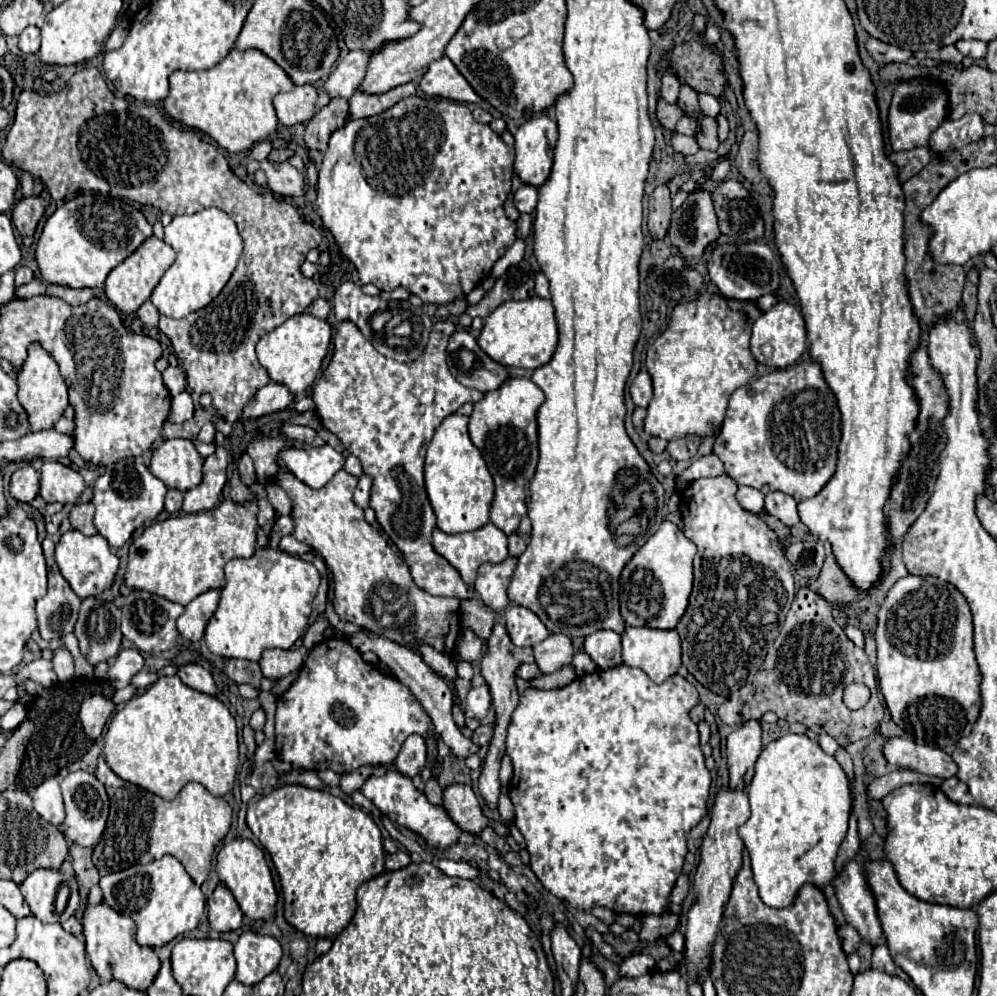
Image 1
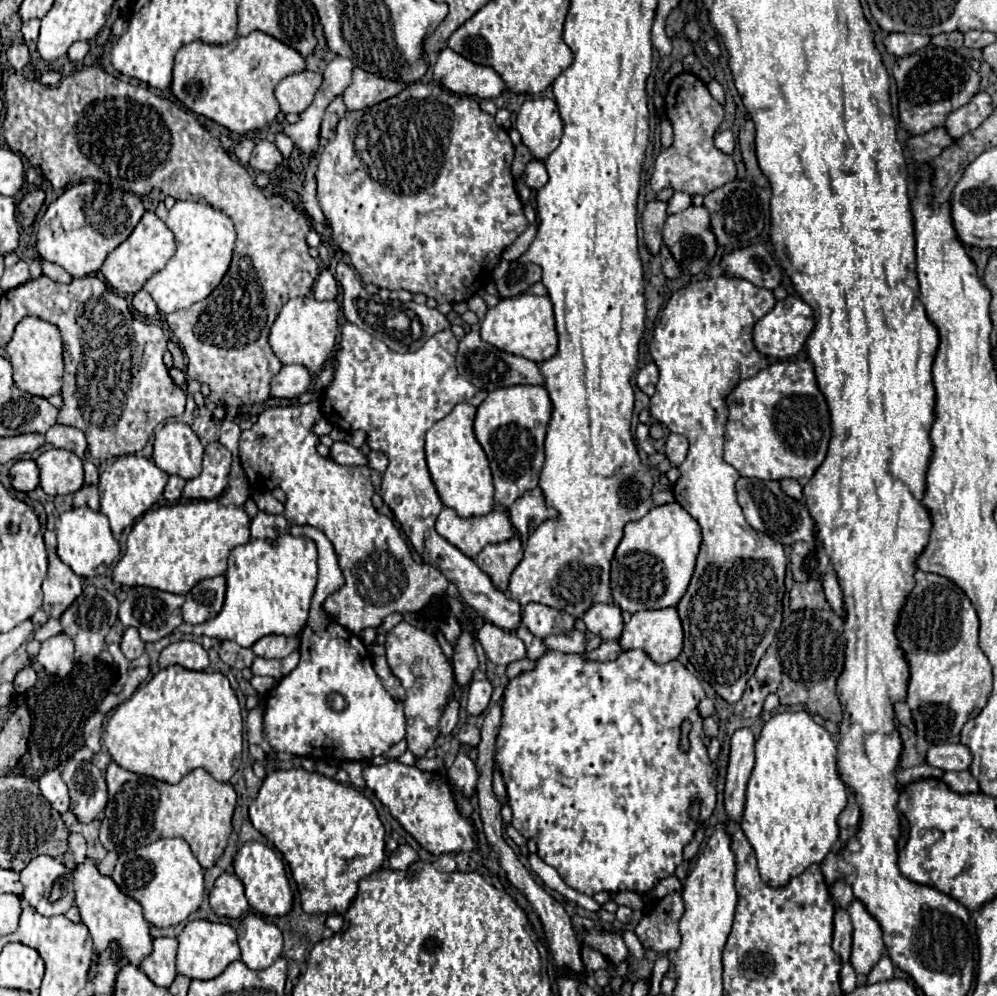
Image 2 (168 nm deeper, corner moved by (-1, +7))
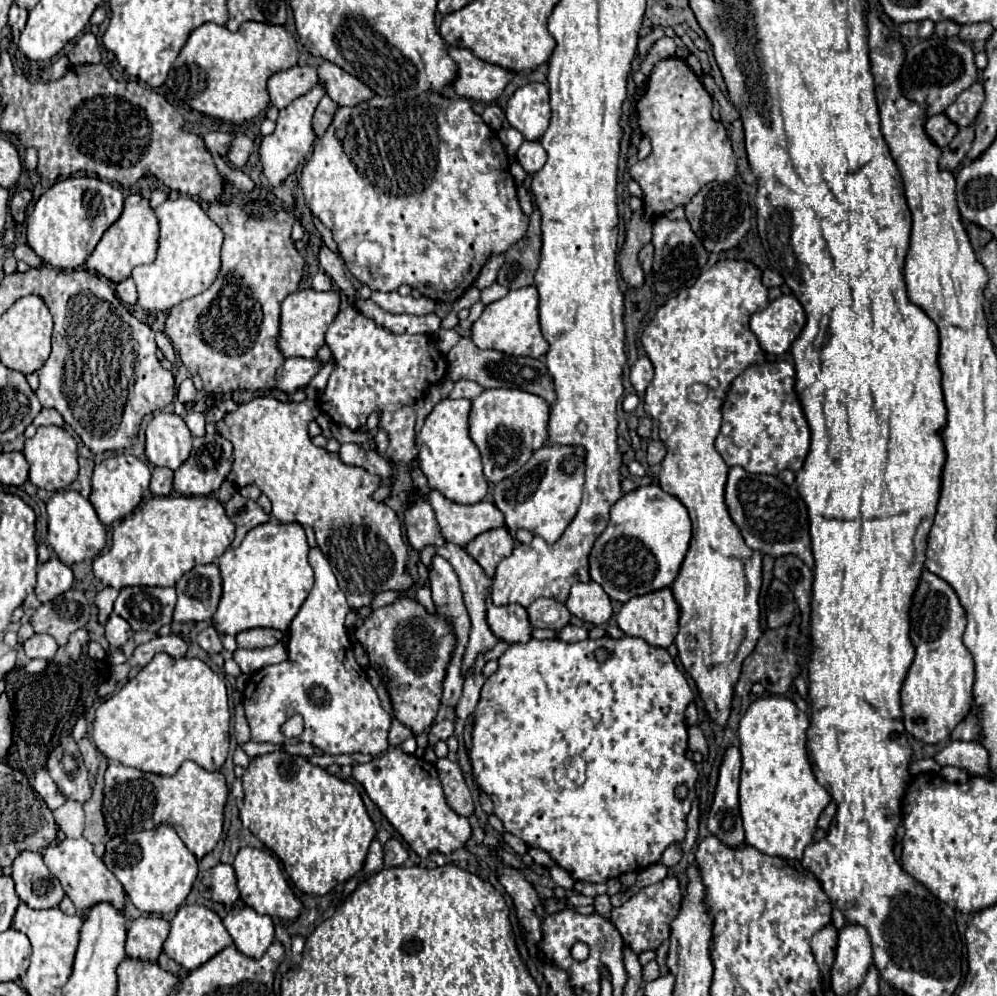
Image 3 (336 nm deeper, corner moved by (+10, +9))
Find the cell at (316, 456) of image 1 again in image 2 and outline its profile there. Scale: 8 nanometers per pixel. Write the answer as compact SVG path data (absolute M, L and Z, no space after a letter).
M334 443L330 447L330 453L332 459L342 465L368 465L368 457L350 443Z

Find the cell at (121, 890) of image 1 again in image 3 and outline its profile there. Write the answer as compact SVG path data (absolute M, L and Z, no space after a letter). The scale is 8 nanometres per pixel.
M159 825L151 831L129 833L125 837L113 837L107 843L103 861L107 869L121 881L131 903L149 915L163 917L167 913L175 913L185 903L197 877L195 855L169 825Z

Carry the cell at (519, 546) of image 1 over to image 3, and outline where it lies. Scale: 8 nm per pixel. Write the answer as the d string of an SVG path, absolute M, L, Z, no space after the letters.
M541 447L531 455L531 459L509 479L501 481L493 489L493 499L497 509L505 515L505 527L513 533L517 529L527 529L531 533L539 533L547 543L555 543L565 527L577 513L583 491L583 469L579 467L573 475L565 475L559 471L561 461L569 453L583 455L581 447Z

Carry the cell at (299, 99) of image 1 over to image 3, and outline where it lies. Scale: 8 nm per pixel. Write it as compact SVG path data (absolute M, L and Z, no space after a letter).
M295 65L287 71L279 71L267 83L271 105L275 105L277 109L285 109L285 105L305 95L317 83L317 71L309 65Z

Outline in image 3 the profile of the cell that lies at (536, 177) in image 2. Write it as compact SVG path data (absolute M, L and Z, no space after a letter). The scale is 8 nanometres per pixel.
M523 141L523 145L517 151L517 161L529 175L535 175L545 165L547 153L539 141Z

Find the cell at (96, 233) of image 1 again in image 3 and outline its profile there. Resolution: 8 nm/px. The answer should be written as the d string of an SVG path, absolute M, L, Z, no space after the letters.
M69 177L57 181L35 203L33 213L27 217L27 245L55 269L77 269L93 253L103 233L123 213L123 193L95 177Z

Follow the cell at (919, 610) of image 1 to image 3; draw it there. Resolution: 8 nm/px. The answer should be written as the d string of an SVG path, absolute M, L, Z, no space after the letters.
M923 571L919 587L913 595L909 619L911 619L909 635L915 647L915 659L901 687L903 723L907 733L913 735L915 739L923 743L939 743L947 739L951 731L957 727L957 723L961 723L971 711L975 661L969 649L963 645L967 615L953 587L941 577Z

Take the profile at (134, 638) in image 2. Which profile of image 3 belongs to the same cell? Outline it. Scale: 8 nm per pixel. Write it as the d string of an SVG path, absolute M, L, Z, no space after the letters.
M111 615L105 625L105 639L109 641L111 649L123 647L131 637L133 637L133 629L129 627L129 623L123 617Z

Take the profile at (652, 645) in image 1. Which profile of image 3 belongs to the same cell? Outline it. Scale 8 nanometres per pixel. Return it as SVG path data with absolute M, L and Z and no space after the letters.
M661 589L643 597L633 597L627 603L623 603L621 611L617 613L617 625L627 637L641 637L653 647L667 649L675 635L677 635L677 619L679 619L679 607L673 599L671 589Z

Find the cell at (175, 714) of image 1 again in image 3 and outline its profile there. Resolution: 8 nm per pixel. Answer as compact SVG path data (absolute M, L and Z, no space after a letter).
M167 653L153 657L133 679L129 679L121 691L109 695L97 709L93 721L93 743L107 757L121 765L135 767L139 771L173 775L187 759L195 761L205 771L219 771L229 753L229 699L227 687L219 675L201 659L173 659Z

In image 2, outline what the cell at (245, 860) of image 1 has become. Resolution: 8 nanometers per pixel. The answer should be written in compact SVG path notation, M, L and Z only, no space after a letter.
M258 841L246 843L242 849L238 849L238 855L234 861L234 871L246 887L246 897L248 897L248 903L252 909L256 909L258 913L262 913L266 917L282 917L282 915L290 913L290 909L294 905L294 893L290 889L284 863L274 853L274 849L270 849L264 843L258 843Z

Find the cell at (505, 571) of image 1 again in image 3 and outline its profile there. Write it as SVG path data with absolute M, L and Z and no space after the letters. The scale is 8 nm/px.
M499 527L481 533L473 541L469 541L465 549L469 549L469 555L481 565L481 569L485 569L485 575L493 579L499 561L505 559L513 551L513 547L515 541L509 531L505 527Z

